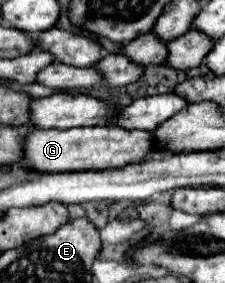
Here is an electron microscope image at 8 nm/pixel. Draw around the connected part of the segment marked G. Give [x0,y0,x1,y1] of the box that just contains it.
[24,126,156,172]

